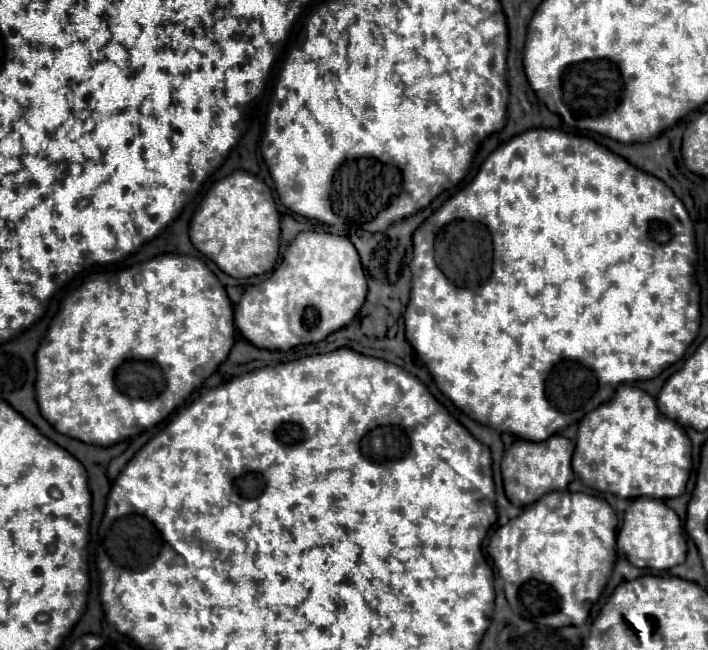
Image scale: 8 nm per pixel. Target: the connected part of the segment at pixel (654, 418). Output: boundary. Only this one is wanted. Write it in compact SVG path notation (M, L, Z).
M625 383L619 385L613 399L605 401L579 421L577 447L573 453L573 471L587 487L597 491L609 491L625 499L635 499L641 495L653 499L679 497L685 491L691 471L691 441L681 425L659 413L657 403L649 393L641 391L634 384Z

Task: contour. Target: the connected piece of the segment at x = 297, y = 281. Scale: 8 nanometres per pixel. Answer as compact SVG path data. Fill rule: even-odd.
M305 231L299 233L287 247L281 265L271 273L271 277L259 285L251 285L235 307L235 325L241 335L255 347L271 351L289 351L297 345L319 343L329 333L345 327L359 311L367 295L367 281L359 261L359 253L347 237L331 233Z

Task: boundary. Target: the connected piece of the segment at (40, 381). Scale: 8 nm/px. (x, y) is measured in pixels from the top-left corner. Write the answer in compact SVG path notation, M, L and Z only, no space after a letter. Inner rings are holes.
M159 255L143 265L135 265L119 275L117 281L109 281L105 277L91 279L83 283L79 289L69 293L63 301L61 311L53 319L45 339L41 341L37 353L35 353L35 365L37 365L37 381L35 381L35 393L37 393L37 403L41 409L41 415L63 435L79 439L83 443L91 445L113 445L119 443L131 435L135 435L141 429L153 427L159 421L163 421L173 409L177 409L189 395L195 391L229 355L231 347L235 343L235 325L233 325L233 305L219 283L219 279L207 269L207 265L189 255Z

